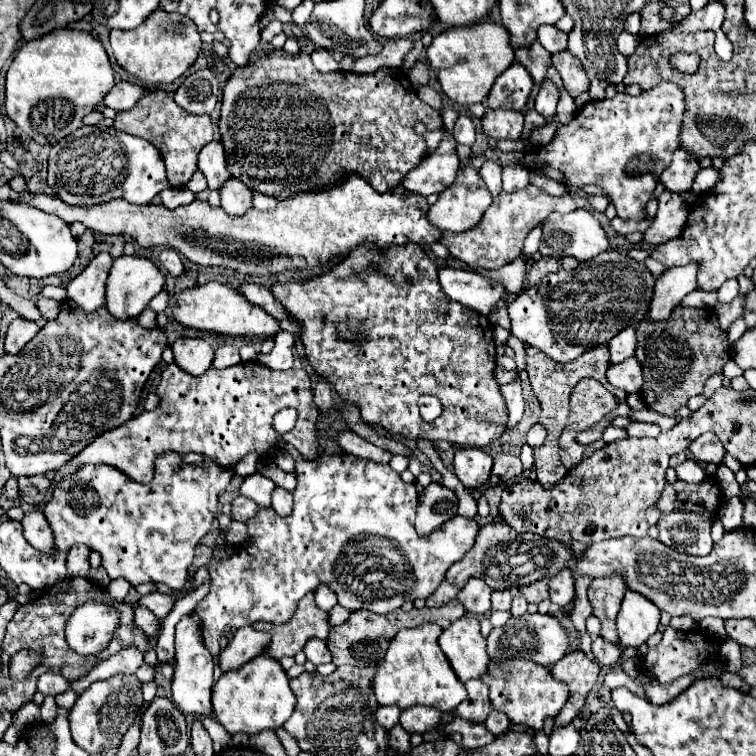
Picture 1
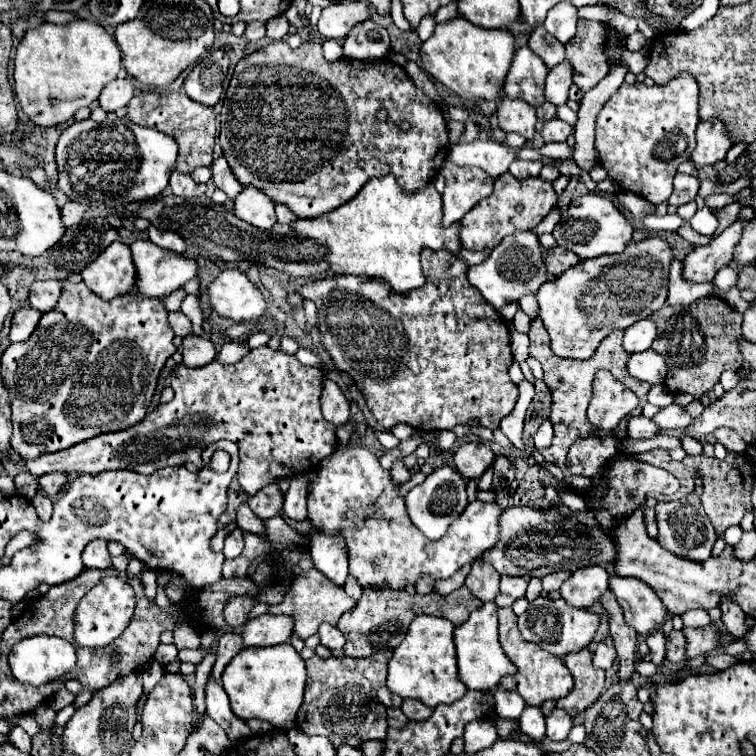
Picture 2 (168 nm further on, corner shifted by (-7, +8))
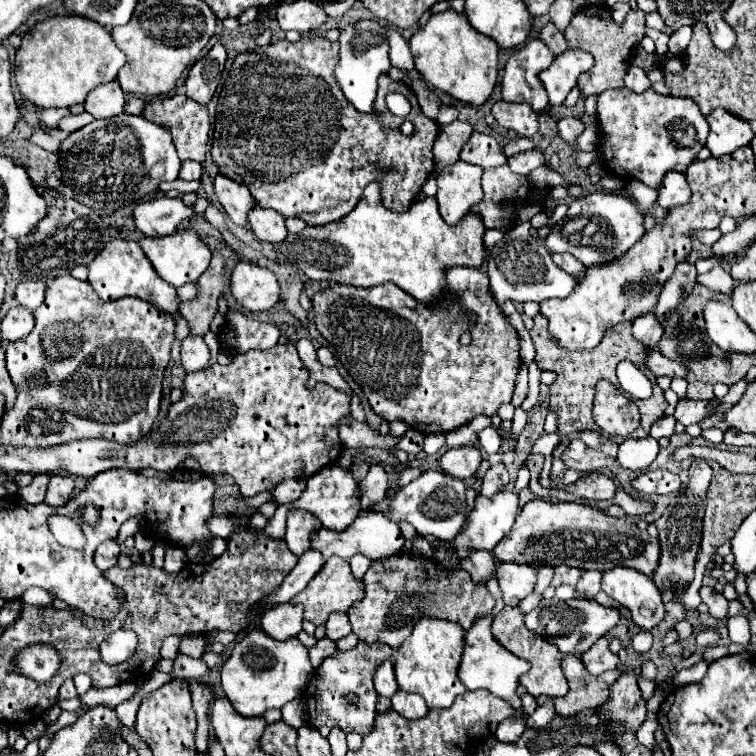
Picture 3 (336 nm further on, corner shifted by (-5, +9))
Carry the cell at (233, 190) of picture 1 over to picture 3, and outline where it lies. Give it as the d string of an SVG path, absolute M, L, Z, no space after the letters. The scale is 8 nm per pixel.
M255 205L249 211L247 223L251 227L251 231L261 239L261 241L269 241L273 245L279 245L285 237L287 237L287 229L285 229L285 219L273 211L273 209L263 209L259 205Z

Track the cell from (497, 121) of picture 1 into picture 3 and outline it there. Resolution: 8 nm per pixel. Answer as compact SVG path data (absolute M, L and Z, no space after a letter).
M497 101L491 109L493 117L497 123L505 129L517 131L521 137L533 137L537 133L537 113L527 103L507 103L507 101Z

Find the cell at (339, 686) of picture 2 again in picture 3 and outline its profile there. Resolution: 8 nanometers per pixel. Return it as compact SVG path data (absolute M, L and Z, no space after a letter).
M357 643L355 649L349 651L335 651L331 657L327 657L317 669L313 679L307 685L305 691L305 705L307 705L307 715L309 723L323 735L327 737L333 727L343 729L345 733L359 733L359 735L369 735L375 725L375 715L377 715L377 693L373 689L373 675L377 667L387 661L393 655L391 647L385 647L383 643L367 645L367 643Z

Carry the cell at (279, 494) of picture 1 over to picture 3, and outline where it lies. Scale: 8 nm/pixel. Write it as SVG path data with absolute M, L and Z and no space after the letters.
M291 507L287 513L287 535L285 535L285 543L287 543L289 551L293 555L301 557L309 549L309 531L313 531L317 527L321 527L321 523L317 523L317 519L313 519L313 515Z

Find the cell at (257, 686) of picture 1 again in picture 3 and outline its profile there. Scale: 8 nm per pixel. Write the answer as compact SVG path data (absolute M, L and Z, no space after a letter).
M253 629L233 647L229 659L223 663L221 687L237 713L243 717L259 717L269 709L281 709L289 701L297 699L311 675L313 665L309 661L309 653L297 637L275 641L263 631Z

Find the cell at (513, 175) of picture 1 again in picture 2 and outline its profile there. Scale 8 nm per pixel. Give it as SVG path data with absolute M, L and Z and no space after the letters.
M515 160L511 166L509 166L509 172L517 178L517 180L525 180L529 176L539 176L539 170L543 168L541 162L531 162L531 160Z

